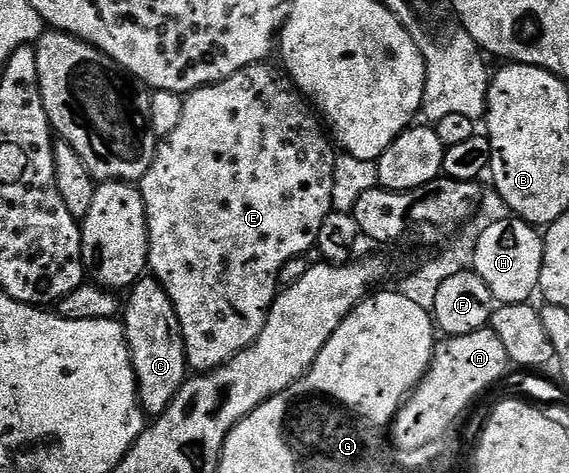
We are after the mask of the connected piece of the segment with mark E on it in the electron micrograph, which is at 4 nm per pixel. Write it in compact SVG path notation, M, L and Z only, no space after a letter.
M259 64L240 68L240 72L228 76L224 80L214 82L211 86L201 86L199 90L185 95L182 100L184 112L180 115L180 124L176 124L174 131L168 132L168 136L159 141L156 156L152 160L148 172L140 180L142 199L146 205L146 232L150 236L148 270L168 292L168 296L176 308L176 316L180 320L180 332L184 336L186 364L194 372L205 372L215 370L218 366L225 366L236 355L244 352L252 343L257 342L260 332L264 332L266 327L272 304L280 293L278 278L280 280L283 277L285 265L293 258L309 255L309 250L311 252L315 249L324 218L333 211L332 186L335 147L332 145L323 123L316 117L311 103L303 97L298 87L277 65L275 65L276 67L270 65Z

